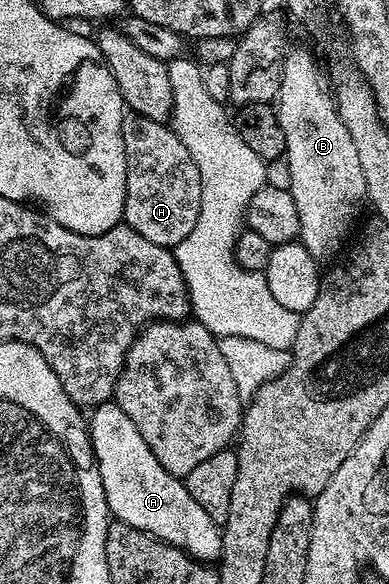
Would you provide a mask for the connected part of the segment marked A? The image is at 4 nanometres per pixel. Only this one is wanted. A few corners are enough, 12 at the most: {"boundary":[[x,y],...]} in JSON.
{"boundary":[[113,401],[89,415],[108,512],[214,564],[223,533]]}

